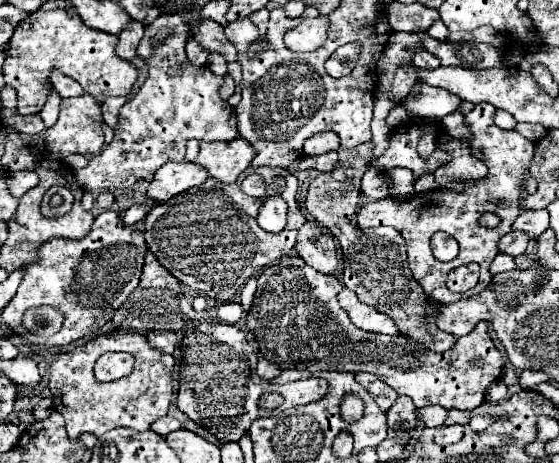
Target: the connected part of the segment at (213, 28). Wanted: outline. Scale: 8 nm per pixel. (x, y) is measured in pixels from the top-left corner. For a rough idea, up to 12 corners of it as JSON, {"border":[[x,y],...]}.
{"border":[[201,20],[193,38],[207,52],[225,56],[235,92],[227,100],[237,106],[241,100],[241,66],[237,50],[223,34],[223,26]]}

